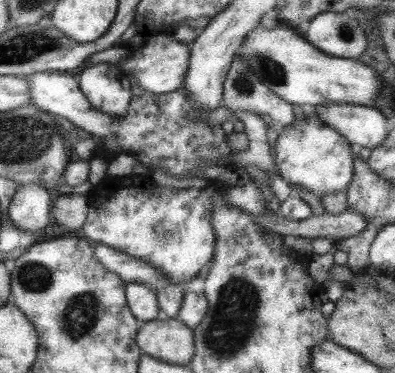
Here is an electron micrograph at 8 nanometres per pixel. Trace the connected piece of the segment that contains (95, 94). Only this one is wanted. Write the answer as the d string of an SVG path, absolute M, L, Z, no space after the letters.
M110 63L83 66L76 74L88 102L112 118L124 118L133 99L131 79Z

